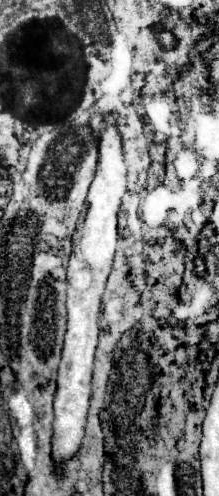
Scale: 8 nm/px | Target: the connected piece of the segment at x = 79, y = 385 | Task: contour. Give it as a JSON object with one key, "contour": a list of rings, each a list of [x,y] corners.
{"contour":[[[107,114],[109,122],[103,132],[99,146],[99,166],[93,178],[89,196],[87,196],[87,212],[83,220],[77,224],[73,236],[73,252],[67,266],[67,334],[63,346],[63,358],[57,374],[57,394],[55,394],[55,420],[53,420],[53,460],[61,462],[79,452],[85,418],[89,410],[91,398],[91,374],[93,374],[93,358],[99,336],[99,314],[101,314],[101,296],[105,290],[107,276],[111,272],[115,246],[117,246],[117,210],[121,198],[125,194],[125,164],[121,156],[121,138],[115,132],[115,114]]]}

